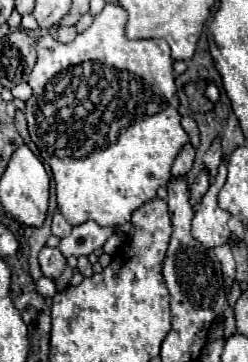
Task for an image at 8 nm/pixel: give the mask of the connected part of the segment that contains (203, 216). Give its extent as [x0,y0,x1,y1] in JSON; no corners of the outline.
[191,160,231,248]

